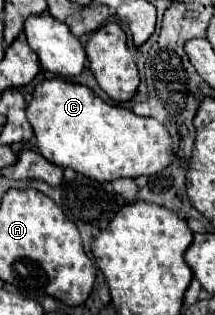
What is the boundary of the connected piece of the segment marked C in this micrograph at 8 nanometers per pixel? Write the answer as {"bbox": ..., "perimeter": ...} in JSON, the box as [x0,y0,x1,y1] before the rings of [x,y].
{"bbox":[27,79,173,181],"perimeter":[[[47,79],[35,85],[33,99],[27,105],[27,119],[33,127],[33,135],[37,141],[37,151],[49,159],[53,165],[71,167],[73,171],[93,177],[97,181],[113,181],[119,177],[139,177],[139,175],[155,175],[165,169],[173,161],[173,141],[165,125],[151,117],[137,117],[131,109],[111,105],[97,97],[89,87],[77,85],[65,79]]]}

